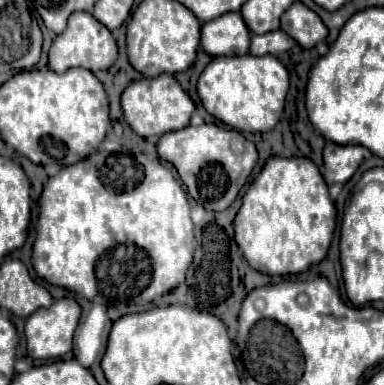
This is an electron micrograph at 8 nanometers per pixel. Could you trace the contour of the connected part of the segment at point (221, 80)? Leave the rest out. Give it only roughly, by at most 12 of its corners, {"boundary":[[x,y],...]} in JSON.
{"boundary":[[273,55],[213,57],[205,109],[237,131],[271,131],[289,73]]}

